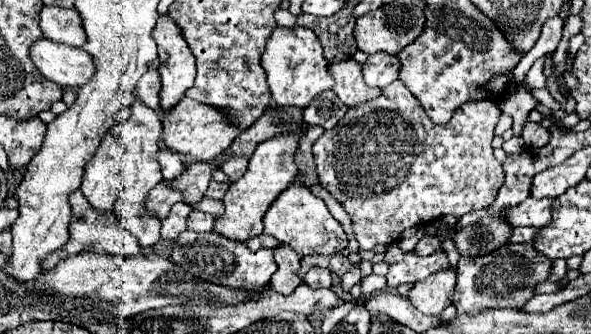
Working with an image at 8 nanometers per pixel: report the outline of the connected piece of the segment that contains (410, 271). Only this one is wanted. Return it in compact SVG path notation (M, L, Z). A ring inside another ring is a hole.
M391 243L385 251L385 263L389 265L387 277L387 287L397 289L403 283L415 283L437 269L447 269L449 261L445 253L433 253L429 257L419 257L413 251L401 251L395 243Z

